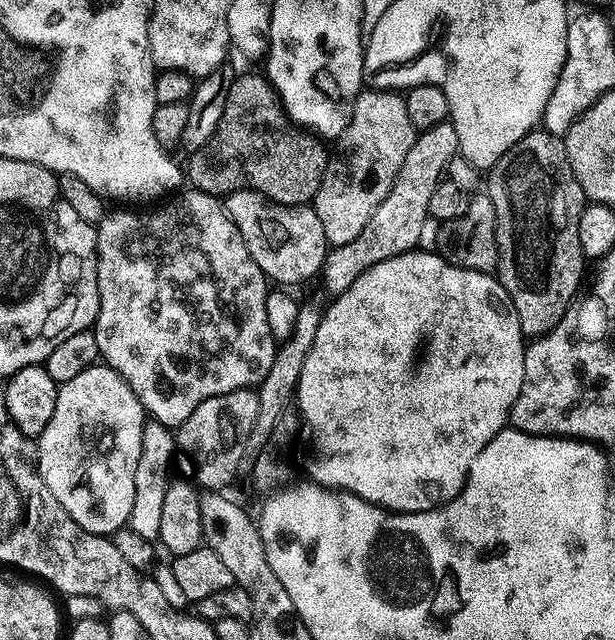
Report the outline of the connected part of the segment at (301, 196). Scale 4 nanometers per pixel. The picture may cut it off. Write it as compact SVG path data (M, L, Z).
M259 73L242 74L231 81L228 100L224 100L224 116L216 124L216 132L202 147L189 155L188 182L200 192L215 196L225 196L237 190L255 190L258 194L285 206L305 206L313 203L316 188L324 176L328 161L328 150L315 137L296 129L288 121L273 87Z

